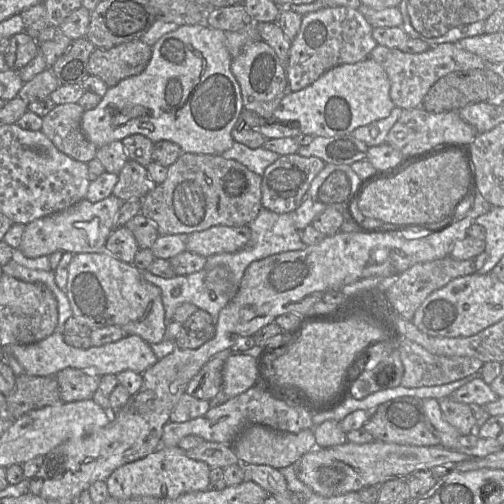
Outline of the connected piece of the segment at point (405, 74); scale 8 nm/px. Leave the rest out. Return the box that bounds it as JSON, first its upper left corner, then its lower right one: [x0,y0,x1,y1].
[369,42,501,110]

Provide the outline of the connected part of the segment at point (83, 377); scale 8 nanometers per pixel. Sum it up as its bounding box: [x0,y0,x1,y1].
[55,368,101,402]

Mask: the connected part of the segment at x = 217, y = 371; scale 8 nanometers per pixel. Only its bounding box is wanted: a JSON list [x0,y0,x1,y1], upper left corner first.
[186,357,224,400]

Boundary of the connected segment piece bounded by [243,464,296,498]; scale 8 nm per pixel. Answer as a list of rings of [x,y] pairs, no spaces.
[[[243,464],[245,481],[253,481],[274,498],[288,498],[292,493],[283,474],[269,465]]]

